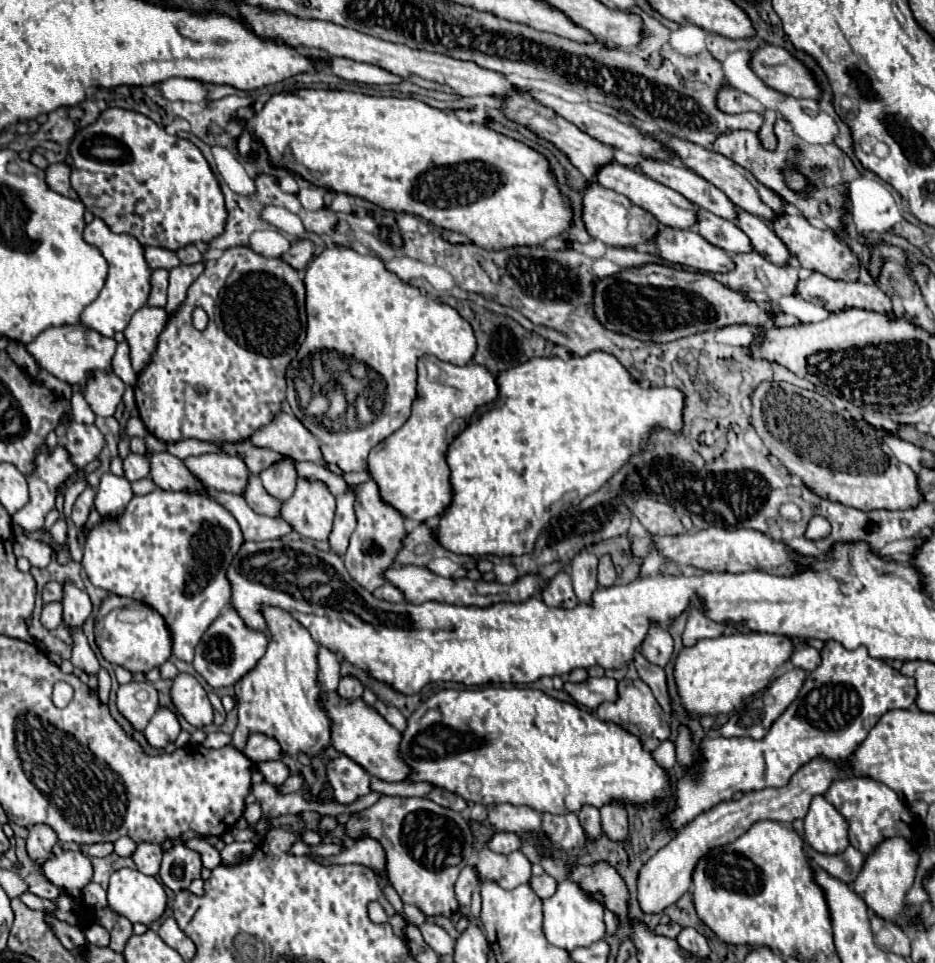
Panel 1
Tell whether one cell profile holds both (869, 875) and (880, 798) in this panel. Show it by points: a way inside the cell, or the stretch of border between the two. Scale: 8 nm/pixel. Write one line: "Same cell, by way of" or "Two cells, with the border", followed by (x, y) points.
Two cells, with the border (866, 856), (872, 853), (873, 849), (883, 839), (888, 839), (889, 837), (903, 836), (911, 841), (922, 841)

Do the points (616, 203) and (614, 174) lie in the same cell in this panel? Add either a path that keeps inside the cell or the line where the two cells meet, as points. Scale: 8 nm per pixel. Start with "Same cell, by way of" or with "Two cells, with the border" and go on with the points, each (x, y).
Two cells, with the border (594, 181), (607, 189), (611, 189), (611, 191), (625, 195), (629, 201), (638, 205), (641, 209), (652, 213), (659, 220), (661, 226)

